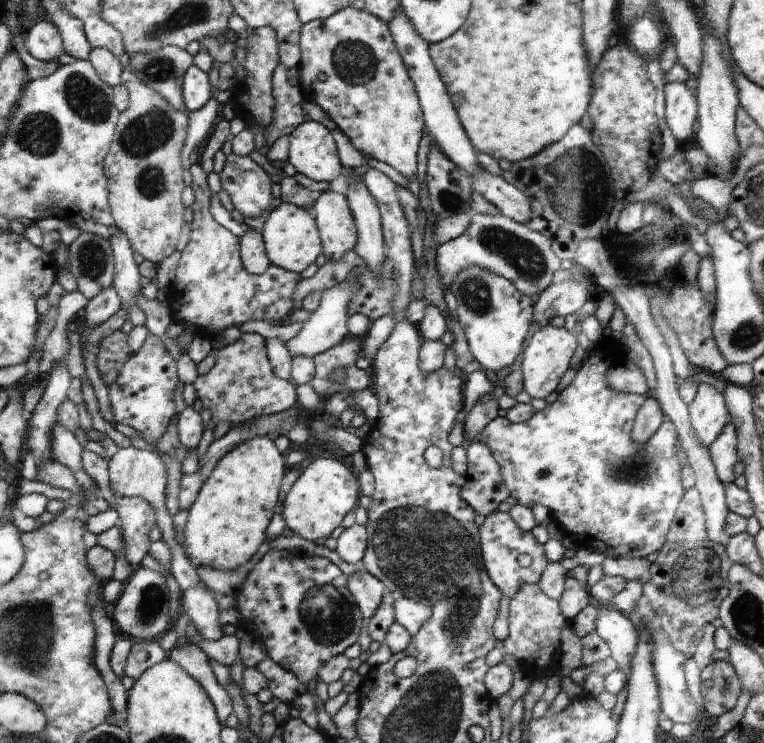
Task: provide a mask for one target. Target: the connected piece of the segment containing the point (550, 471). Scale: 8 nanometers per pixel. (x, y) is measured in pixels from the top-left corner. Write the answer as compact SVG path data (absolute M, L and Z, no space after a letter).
M589 350L580 371L560 392L554 404L548 404L522 424L512 424L506 417L498 416L488 422L474 441L488 446L500 466L509 496L527 508L534 504L546 506L559 527L578 538L582 550L597 554L599 558L646 558L664 547L678 504L686 493L682 488L680 462L676 456L678 429L666 417L648 443L639 444L631 438L636 414L648 396L616 392L608 386L610 366L614 362L606 352L610 350Z

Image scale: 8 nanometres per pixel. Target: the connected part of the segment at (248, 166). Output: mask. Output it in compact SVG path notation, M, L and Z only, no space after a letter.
M228 154L219 175L222 188L228 192L234 208L244 216L257 218L264 210L272 210L274 199L269 174L249 156Z

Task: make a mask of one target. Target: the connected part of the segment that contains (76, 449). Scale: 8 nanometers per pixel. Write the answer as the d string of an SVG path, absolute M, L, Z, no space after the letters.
M60 423L54 432L54 455L59 462L68 466L68 469L72 471L85 470L84 462L82 462L85 454L84 446L76 435Z

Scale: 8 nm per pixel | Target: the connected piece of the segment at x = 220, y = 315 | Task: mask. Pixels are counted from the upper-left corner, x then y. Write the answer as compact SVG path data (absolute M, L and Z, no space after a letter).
M197 162L191 166L194 202L191 205L192 220L190 242L181 254L175 280L167 289L168 302L172 310L172 317L178 322L194 325L202 335L210 338L218 336L228 326L238 326L248 320L272 320L272 324L282 324L294 308L296 285L300 282L300 274L288 272L282 267L270 265L261 275L252 275L240 262L241 242L219 222L214 220L210 212L211 190L207 181L207 172Z

